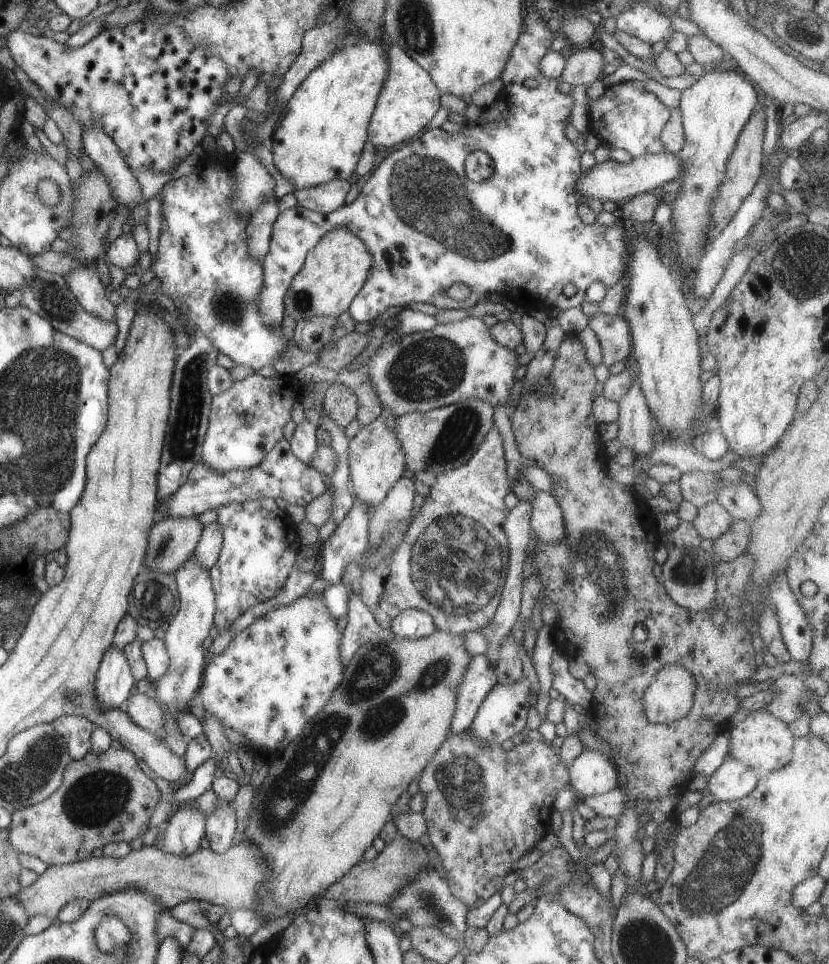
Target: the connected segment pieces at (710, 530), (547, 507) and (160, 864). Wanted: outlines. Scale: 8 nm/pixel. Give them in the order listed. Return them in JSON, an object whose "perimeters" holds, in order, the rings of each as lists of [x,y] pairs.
{"perimeters":[[[[715,501],[699,507],[691,523],[702,539],[714,541],[724,534],[732,522],[732,516]]],[[[537,491],[530,502],[530,529],[546,545],[556,545],[564,539],[562,510],[549,492]]],[[[249,840],[232,844],[225,852],[217,854],[211,849],[197,849],[190,855],[164,853],[153,846],[129,851],[122,857],[89,856],[64,865],[45,866],[37,880],[28,887],[21,887],[16,897],[30,916],[42,914],[56,919],[59,909],[70,900],[91,902],[101,895],[123,889],[141,889],[151,893],[165,909],[181,901],[206,900],[224,906],[227,910],[254,910],[258,904],[257,889],[270,877],[270,870],[259,849]]]]}

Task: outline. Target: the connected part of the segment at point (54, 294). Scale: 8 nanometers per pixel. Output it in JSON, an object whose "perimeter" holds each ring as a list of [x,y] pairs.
{"perimeter":[[[37,269],[32,284],[20,289],[17,296],[21,305],[47,320],[55,330],[78,340],[80,343],[89,345],[99,352],[105,350],[115,340],[117,325],[115,325],[114,319],[106,321],[89,314],[77,302],[63,275]]]}

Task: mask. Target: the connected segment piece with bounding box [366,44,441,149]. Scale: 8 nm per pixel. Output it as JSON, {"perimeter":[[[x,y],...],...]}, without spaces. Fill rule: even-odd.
{"perimeter":[[[389,44],[386,57],[386,77],[377,95],[366,130],[367,141],[380,149],[391,148],[395,144],[404,144],[405,140],[411,140],[415,134],[419,134],[428,126],[431,117],[441,106],[441,93],[425,69],[411,60],[397,45]]]}

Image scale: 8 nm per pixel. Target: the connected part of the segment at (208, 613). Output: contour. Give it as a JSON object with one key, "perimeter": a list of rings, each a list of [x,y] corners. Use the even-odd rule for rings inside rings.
{"perimeter":[[[190,556],[185,559],[172,574],[177,587],[179,599],[178,609],[168,622],[164,631],[165,648],[167,649],[170,663],[167,670],[152,682],[155,685],[155,700],[169,710],[176,722],[179,711],[189,711],[190,700],[198,692],[202,679],[202,670],[205,668],[208,656],[203,649],[203,640],[209,634],[214,615],[214,594],[209,569],[202,567]]]}

